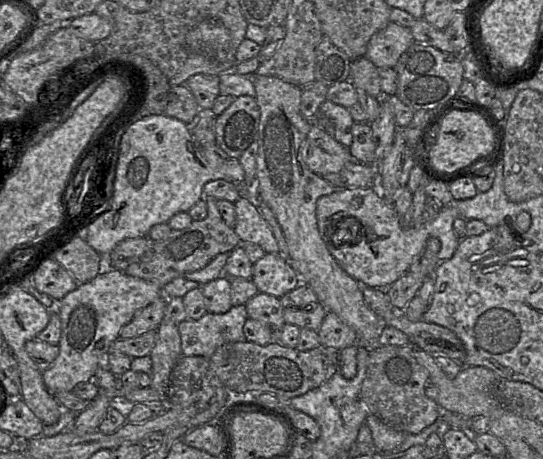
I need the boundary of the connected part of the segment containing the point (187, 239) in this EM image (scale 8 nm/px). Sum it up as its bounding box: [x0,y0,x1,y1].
[123,196,242,288]

